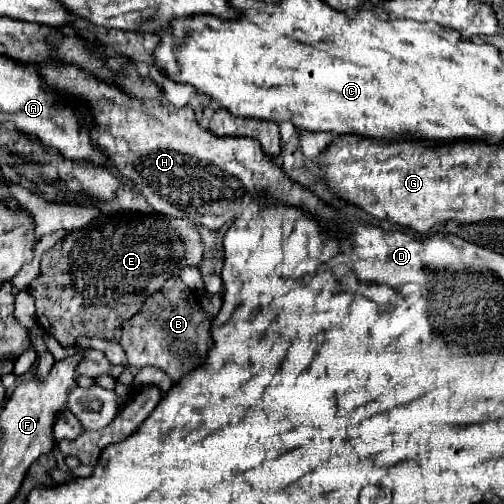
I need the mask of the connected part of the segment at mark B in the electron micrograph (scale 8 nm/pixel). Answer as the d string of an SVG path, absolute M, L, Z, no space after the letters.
M171 276L167 286L151 294L145 304L149 304L145 306L147 312L139 312L123 324L119 344L127 354L129 366L155 366L165 370L171 380L177 382L181 376L203 364L211 346L211 320L201 310L193 290L189 290L179 276Z

